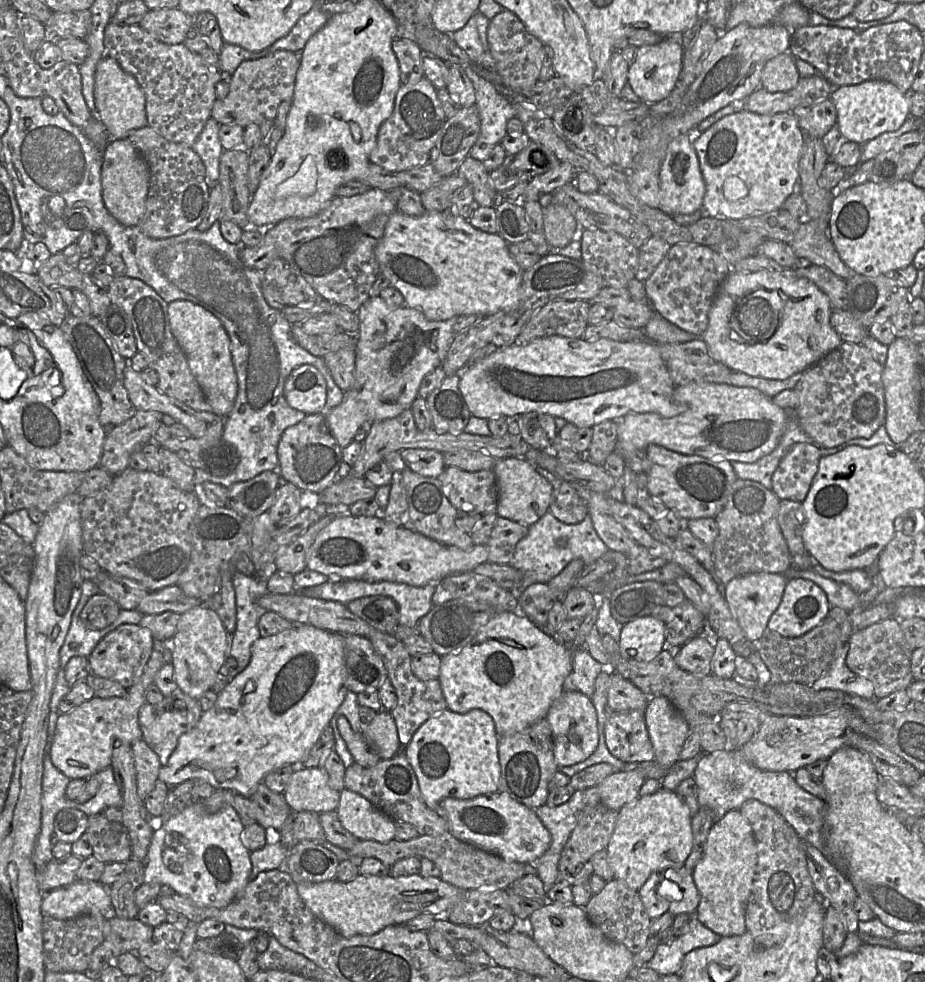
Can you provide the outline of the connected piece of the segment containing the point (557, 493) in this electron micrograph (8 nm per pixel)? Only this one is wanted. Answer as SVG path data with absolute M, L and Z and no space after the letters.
M567 481L553 490L549 512L565 524L577 524L588 514L585 502Z

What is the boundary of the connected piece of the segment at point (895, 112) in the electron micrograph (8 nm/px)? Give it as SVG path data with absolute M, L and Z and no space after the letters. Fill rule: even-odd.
M868 80L856 85L834 87L830 96L837 112L836 125L846 141L860 145L885 132L898 130L909 114L909 96L885 81Z

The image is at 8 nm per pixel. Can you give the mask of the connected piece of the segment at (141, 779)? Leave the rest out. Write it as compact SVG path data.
M143 739L133 742L131 749L136 772L137 794L144 801L158 780L161 764L158 756Z

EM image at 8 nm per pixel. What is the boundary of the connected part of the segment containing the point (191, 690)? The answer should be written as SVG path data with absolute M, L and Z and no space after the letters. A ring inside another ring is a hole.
M200 605L180 615L176 633L171 638L171 664L178 688L199 701L210 690L226 659L228 633L216 612Z

